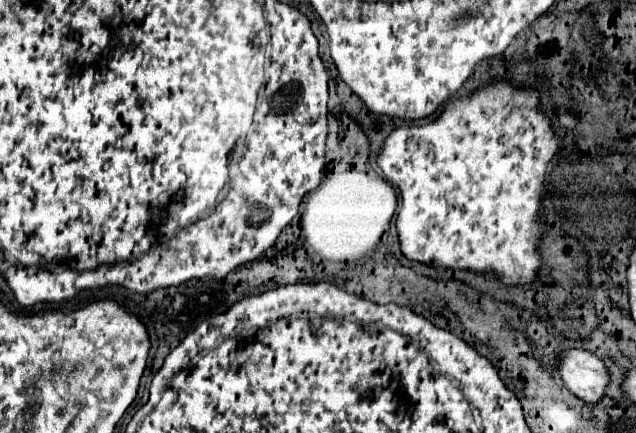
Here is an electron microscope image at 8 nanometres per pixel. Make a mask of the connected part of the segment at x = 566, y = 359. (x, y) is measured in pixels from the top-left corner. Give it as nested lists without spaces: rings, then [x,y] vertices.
[[[585,349],[561,351],[557,355],[557,373],[565,387],[587,403],[599,401],[609,383],[603,361]]]

